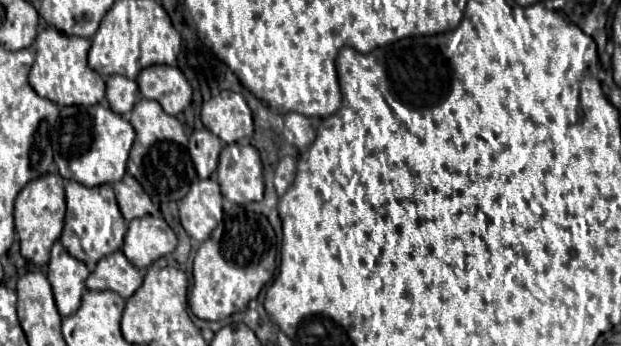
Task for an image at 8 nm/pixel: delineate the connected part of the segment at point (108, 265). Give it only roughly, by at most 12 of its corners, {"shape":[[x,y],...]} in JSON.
{"shape":[[122,251],[98,261],[86,279],[94,291],[110,289],[128,299],[142,275]]}

